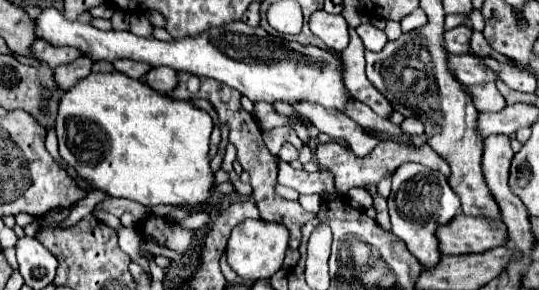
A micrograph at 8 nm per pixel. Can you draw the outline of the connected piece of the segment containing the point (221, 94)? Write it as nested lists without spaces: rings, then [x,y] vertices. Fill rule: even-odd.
[[[180,74],[180,84],[174,92],[170,92],[172,98],[180,98],[180,100],[188,100],[188,98],[206,98],[214,104],[214,108],[218,110],[218,118],[220,118],[220,124],[226,124],[228,126],[228,142],[234,144],[236,148],[236,160],[242,164],[244,172],[250,174],[250,186],[254,190],[254,200],[256,200],[256,206],[260,210],[260,216],[268,222],[280,222],[284,224],[288,230],[290,230],[290,248],[296,250],[300,246],[300,238],[302,238],[302,226],[310,220],[314,220],[316,216],[306,212],[300,202],[294,202],[294,200],[284,200],[282,196],[278,196],[274,192],[274,186],[276,186],[276,174],[278,174],[278,168],[276,168],[276,162],[278,158],[272,156],[262,140],[262,130],[258,126],[258,122],[254,120],[252,114],[248,114],[242,106],[240,106],[240,92],[238,90],[232,90],[230,86],[224,86],[222,82],[216,82],[212,78],[200,78],[200,88],[196,92],[190,92],[188,90],[188,80],[190,80],[190,74]]]

